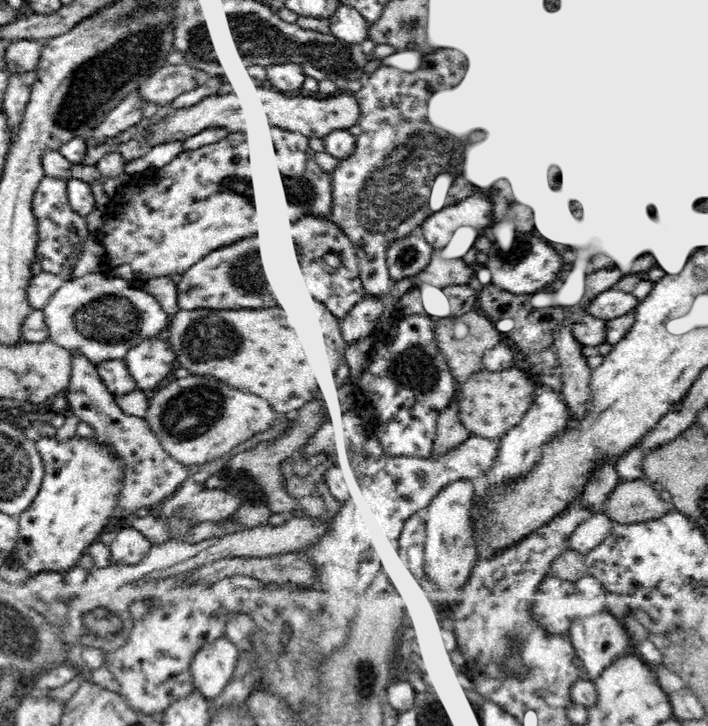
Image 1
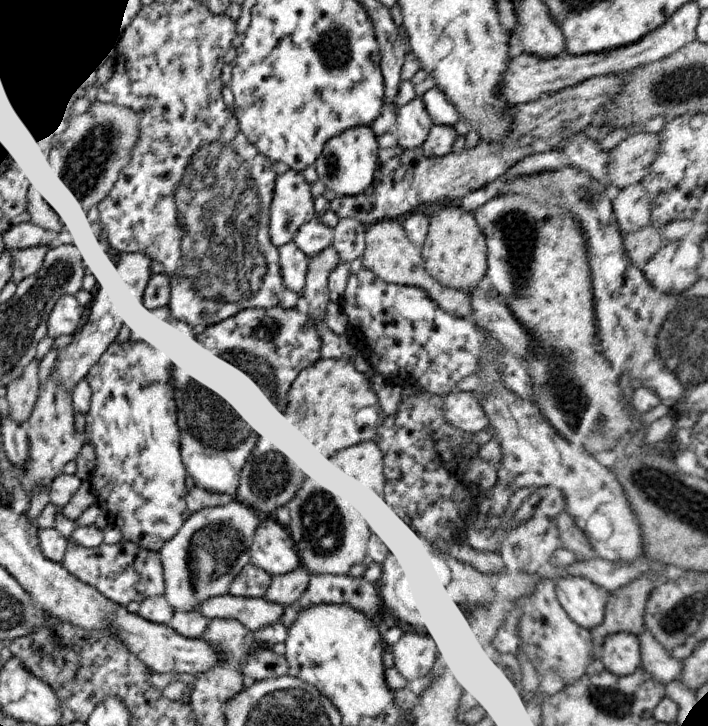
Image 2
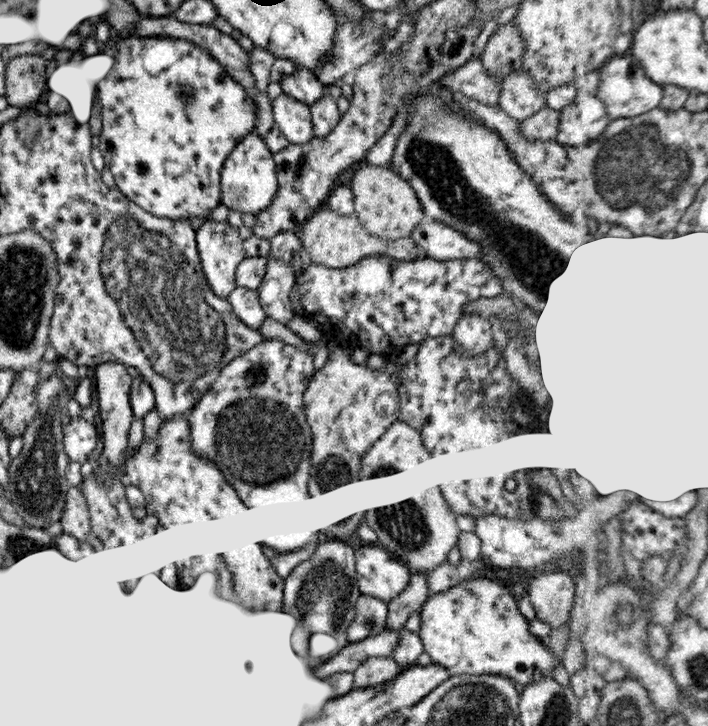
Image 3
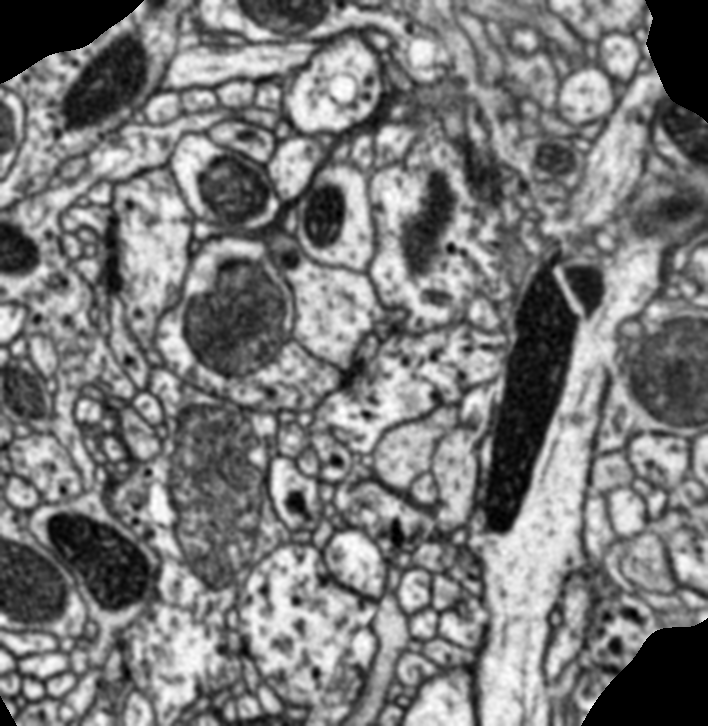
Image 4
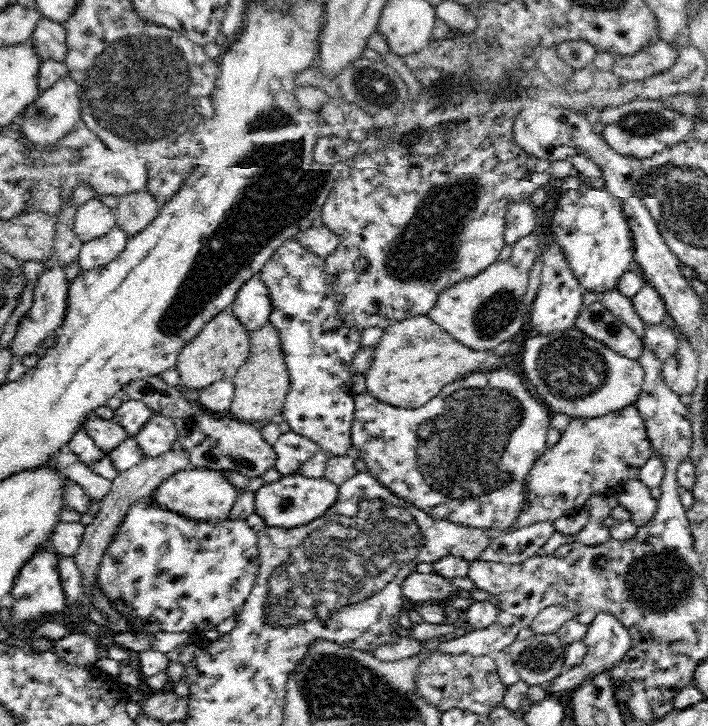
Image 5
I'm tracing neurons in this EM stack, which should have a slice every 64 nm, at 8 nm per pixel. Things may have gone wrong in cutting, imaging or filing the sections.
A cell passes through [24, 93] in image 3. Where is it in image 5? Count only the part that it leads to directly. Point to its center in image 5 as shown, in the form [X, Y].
[164, 704]

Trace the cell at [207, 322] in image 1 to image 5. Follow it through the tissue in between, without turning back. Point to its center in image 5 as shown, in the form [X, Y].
[412, 361]

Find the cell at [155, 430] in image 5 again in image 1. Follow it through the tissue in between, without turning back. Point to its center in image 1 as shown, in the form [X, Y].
[612, 303]

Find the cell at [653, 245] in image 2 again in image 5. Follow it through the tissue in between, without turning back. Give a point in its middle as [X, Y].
[134, 211]

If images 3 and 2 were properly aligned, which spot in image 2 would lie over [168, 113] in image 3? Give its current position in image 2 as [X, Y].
[310, 61]

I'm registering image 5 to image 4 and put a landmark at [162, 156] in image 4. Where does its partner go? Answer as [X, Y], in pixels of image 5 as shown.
[643, 405]

